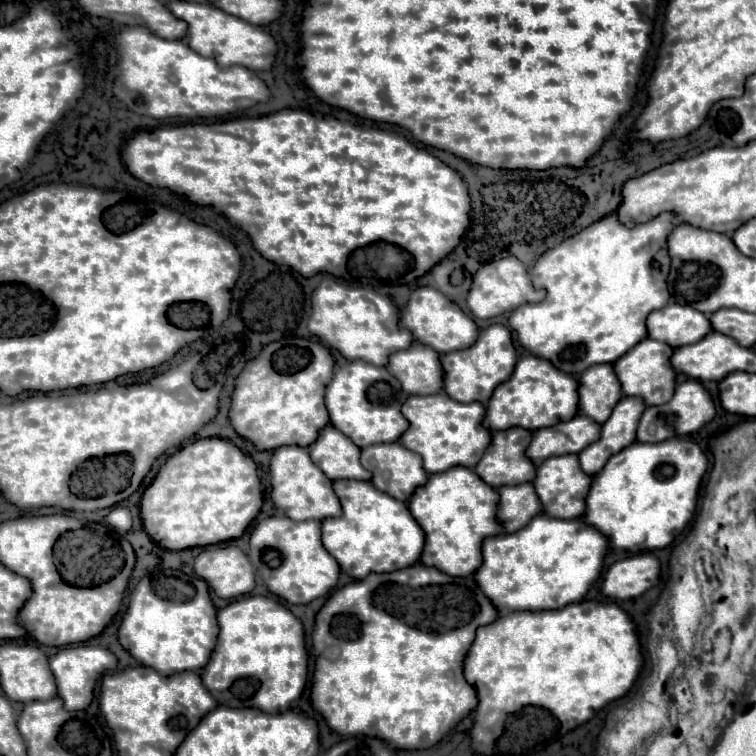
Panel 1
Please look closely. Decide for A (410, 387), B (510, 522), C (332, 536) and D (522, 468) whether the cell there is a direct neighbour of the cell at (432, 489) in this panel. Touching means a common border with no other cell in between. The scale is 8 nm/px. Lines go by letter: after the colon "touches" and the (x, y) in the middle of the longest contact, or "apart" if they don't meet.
A: apart
B: touches (496, 512)
C: touches (420, 527)
D: touches (483, 480)

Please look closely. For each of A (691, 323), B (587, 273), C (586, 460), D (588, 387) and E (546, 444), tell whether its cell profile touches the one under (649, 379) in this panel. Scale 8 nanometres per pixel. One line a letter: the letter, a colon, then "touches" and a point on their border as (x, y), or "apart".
A: touches (660, 341)
B: touches (629, 349)
C: touches (636, 396)
D: touches (618, 379)
E: apart

